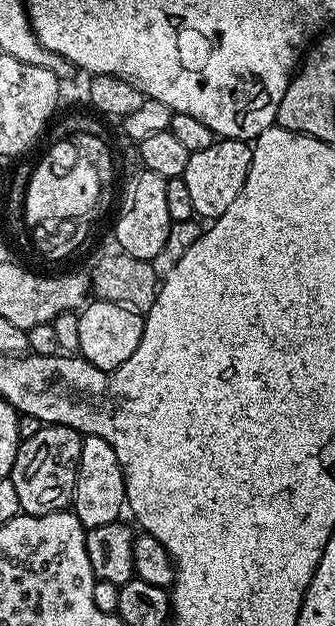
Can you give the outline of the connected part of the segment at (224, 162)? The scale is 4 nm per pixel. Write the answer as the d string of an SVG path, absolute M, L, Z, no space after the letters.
M240 138L216 140L208 148L191 154L188 168L184 168L181 178L184 184L188 184L188 196L192 199L192 208L199 219L213 220L228 212L232 200L240 196L240 188L244 188L253 155L251 143Z

